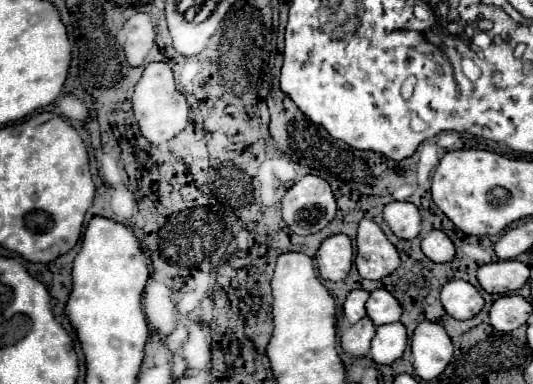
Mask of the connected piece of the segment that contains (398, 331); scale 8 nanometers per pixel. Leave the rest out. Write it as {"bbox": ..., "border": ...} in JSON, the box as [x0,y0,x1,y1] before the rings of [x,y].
{"bbox":[369,322,407,364],"border":[[[403,322],[383,324],[377,328],[369,356],[377,364],[391,364],[403,356],[405,346],[407,346],[407,330]]]}

